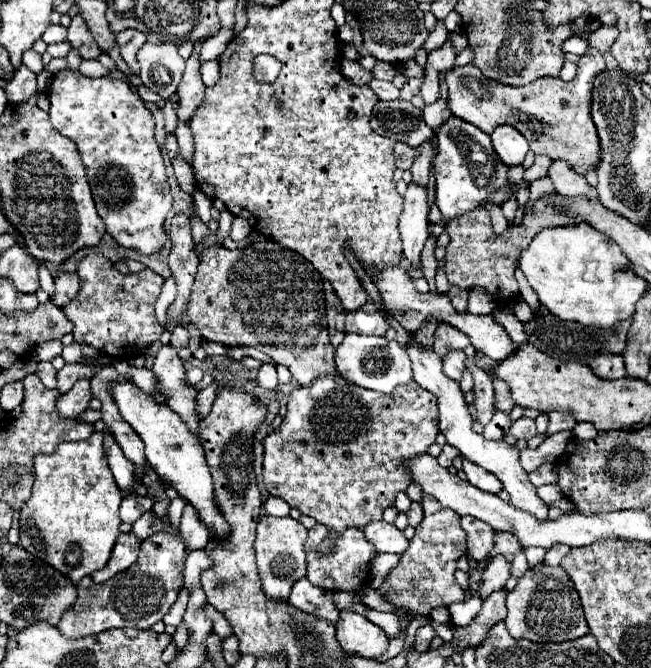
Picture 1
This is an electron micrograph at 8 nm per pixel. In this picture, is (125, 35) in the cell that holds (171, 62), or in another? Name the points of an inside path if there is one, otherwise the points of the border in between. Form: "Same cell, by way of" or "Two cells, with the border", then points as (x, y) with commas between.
Two cells, with the border (137, 73), (139, 73), (137, 53), (138, 50), (147, 41)

